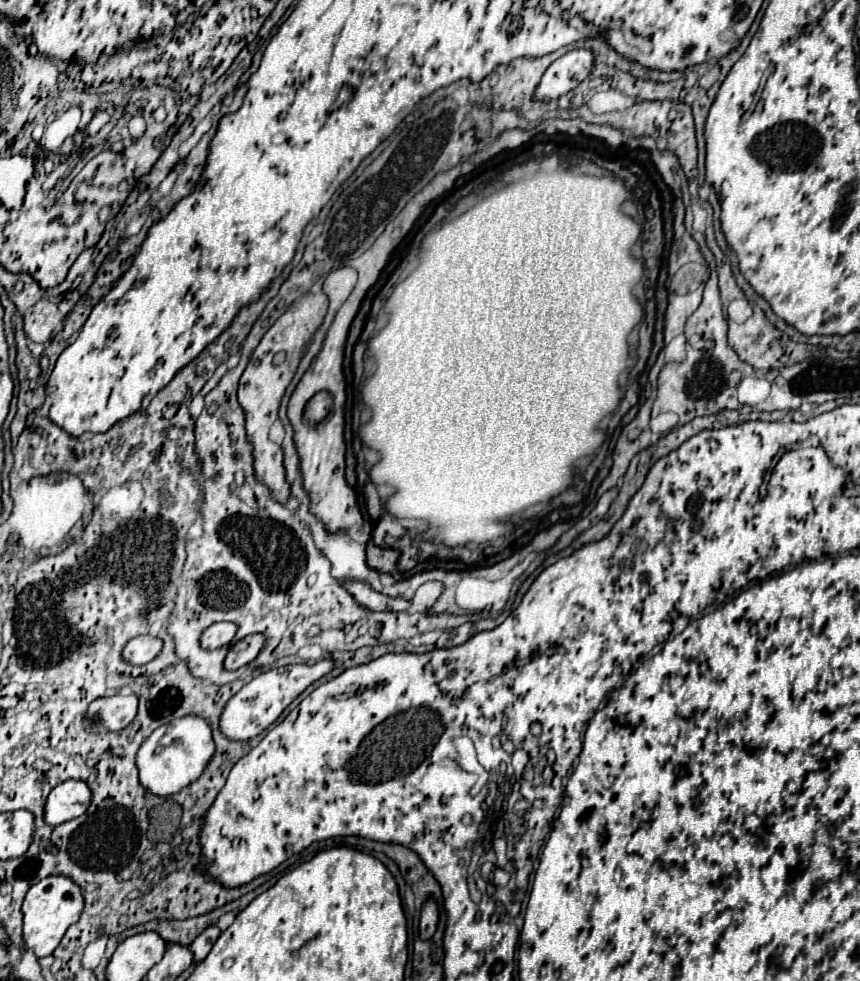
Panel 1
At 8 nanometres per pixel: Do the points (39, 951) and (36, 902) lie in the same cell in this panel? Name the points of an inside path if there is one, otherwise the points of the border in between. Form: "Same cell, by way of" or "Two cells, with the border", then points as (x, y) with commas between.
Same cell, by way of (41, 939)

